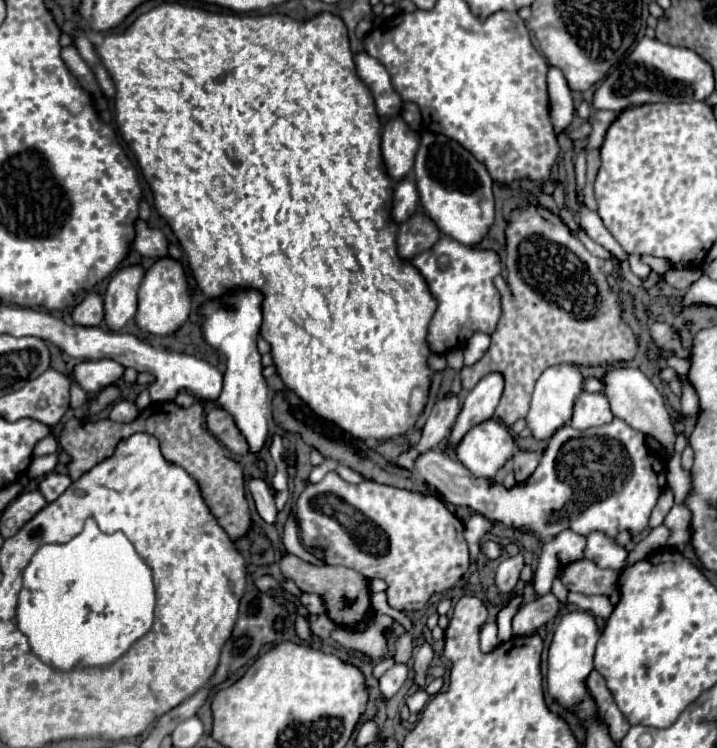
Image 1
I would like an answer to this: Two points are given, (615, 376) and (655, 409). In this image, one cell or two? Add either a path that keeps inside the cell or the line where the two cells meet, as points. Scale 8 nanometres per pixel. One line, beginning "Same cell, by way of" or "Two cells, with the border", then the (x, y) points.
Same cell, by way of (632, 405)

